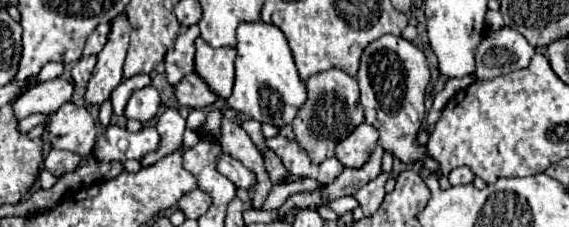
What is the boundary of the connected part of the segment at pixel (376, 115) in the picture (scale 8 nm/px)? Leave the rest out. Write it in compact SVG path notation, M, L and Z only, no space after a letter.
M383 35L363 49L357 81L361 87L365 121L379 129L379 145L405 163L415 161L421 163L423 171L437 173L435 161L431 161L427 149L417 145L417 131L425 121L425 89L429 83L429 65L423 51L403 37Z

